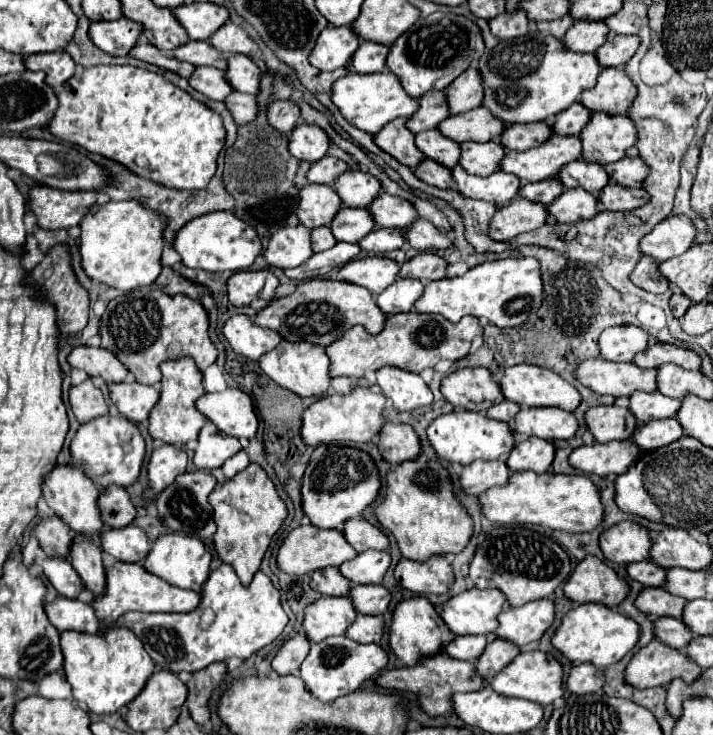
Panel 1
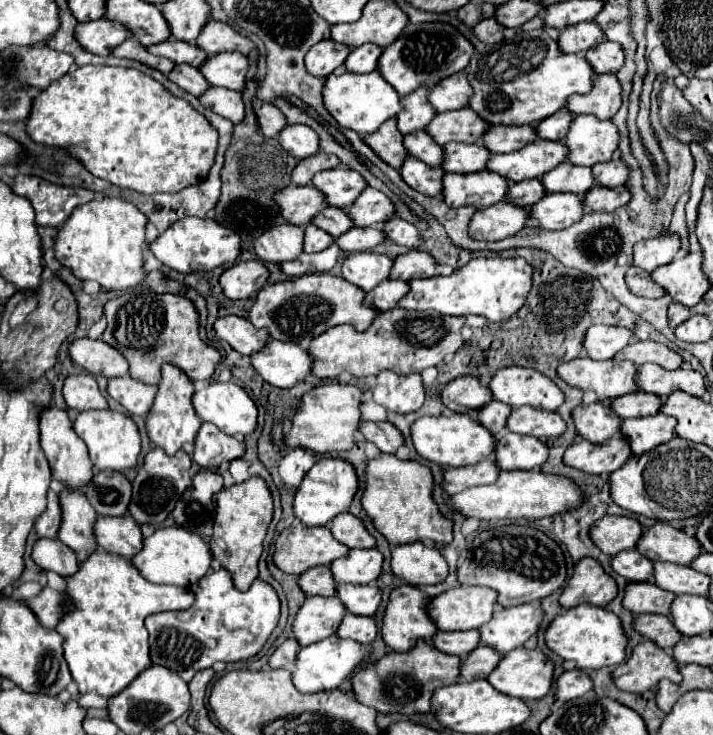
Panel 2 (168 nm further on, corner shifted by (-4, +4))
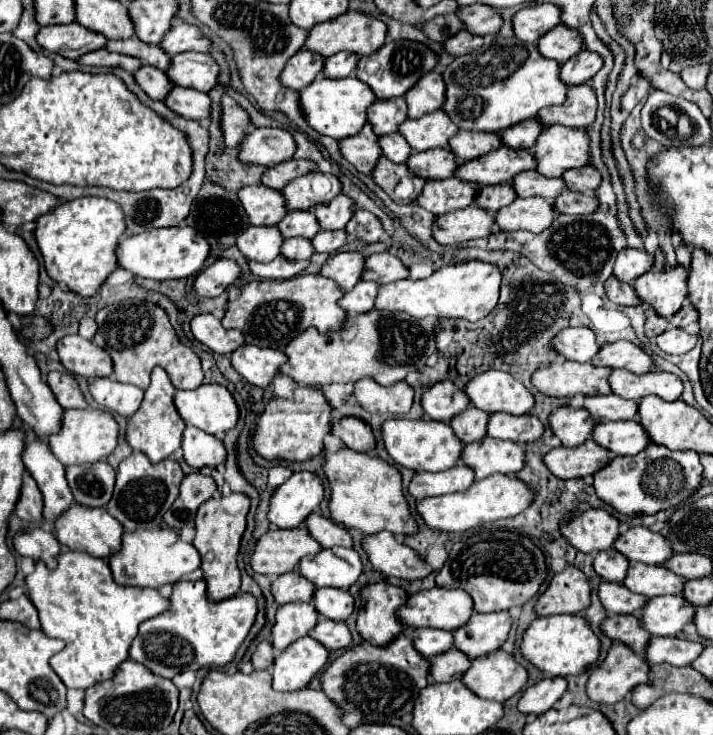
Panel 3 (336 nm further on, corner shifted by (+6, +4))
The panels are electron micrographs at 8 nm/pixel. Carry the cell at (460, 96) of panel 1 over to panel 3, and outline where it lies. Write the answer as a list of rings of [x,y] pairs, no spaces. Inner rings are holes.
[[[430,71],[424,75],[408,93],[408,117],[418,119],[426,113],[438,111],[444,105],[444,79],[440,71]]]

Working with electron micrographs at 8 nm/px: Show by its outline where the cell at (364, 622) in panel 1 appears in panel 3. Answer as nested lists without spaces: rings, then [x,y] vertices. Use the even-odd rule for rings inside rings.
[[[320,619],[320,623],[312,629],[310,637],[324,643],[324,647],[328,647],[330,651],[348,649],[352,645],[352,633],[344,621]]]

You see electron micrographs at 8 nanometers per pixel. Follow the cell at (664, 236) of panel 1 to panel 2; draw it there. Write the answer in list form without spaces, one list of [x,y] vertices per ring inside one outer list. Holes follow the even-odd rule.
[[[664,233],[660,239],[652,237],[634,245],[634,267],[640,267],[648,273],[670,263],[680,249],[680,239],[676,235]]]

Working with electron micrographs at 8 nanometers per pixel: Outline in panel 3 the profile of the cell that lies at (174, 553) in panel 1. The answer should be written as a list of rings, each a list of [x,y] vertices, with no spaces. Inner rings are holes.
[[[152,529],[152,531],[132,531],[124,533],[122,549],[112,555],[110,569],[114,581],[120,585],[136,587],[162,587],[166,583],[178,583],[192,571],[200,567],[200,555],[192,543],[184,543],[180,535],[172,529]]]

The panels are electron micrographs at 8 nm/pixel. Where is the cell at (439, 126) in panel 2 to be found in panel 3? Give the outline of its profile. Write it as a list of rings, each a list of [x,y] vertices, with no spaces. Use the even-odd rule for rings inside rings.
[[[438,109],[420,119],[408,119],[400,125],[400,133],[414,151],[428,151],[448,147],[448,141],[458,133],[458,127],[452,123],[452,119],[448,119],[448,115],[444,115],[444,111]]]

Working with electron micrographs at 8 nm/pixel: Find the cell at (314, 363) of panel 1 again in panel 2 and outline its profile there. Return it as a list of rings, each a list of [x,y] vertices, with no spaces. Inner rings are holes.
[[[270,341],[264,349],[254,353],[250,363],[266,383],[278,389],[290,389],[304,381],[312,367],[312,359],[306,349],[296,343],[278,341]]]

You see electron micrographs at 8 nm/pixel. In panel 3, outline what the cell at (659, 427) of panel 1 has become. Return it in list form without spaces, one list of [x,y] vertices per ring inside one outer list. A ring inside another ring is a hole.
[[[638,421],[598,423],[592,439],[614,455],[636,455],[650,443],[648,433]]]

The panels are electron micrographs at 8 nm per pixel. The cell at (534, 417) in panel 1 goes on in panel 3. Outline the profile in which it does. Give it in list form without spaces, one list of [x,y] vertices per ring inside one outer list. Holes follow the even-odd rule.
[[[492,413],[488,421],[488,435],[496,439],[530,443],[530,441],[538,441],[544,435],[544,425],[538,417],[530,413],[520,417],[508,413]]]

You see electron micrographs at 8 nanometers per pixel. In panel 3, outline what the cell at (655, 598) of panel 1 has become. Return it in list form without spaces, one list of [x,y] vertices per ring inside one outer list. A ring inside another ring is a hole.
[[[602,583],[598,589],[598,597],[608,613],[640,613],[648,597],[636,595],[628,591],[628,587],[620,583]]]

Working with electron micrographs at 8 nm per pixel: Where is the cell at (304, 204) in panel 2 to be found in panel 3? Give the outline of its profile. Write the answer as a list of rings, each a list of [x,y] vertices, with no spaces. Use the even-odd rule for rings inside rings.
[[[244,187],[238,193],[242,207],[246,209],[252,225],[278,225],[288,213],[288,203],[284,205],[284,195],[272,191],[270,187]]]

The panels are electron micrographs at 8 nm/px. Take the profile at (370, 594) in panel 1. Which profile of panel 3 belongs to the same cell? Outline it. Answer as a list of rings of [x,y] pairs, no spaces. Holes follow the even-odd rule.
[[[316,589],[314,607],[326,619],[346,621],[352,615],[352,611],[354,611],[354,597],[350,595],[350,591]]]

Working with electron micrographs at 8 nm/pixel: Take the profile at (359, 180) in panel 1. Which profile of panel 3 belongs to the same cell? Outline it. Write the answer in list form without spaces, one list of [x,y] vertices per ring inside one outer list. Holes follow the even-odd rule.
[[[310,171],[304,177],[294,179],[288,183],[288,187],[282,189],[282,195],[286,197],[288,209],[312,209],[318,203],[328,203],[336,195],[342,193],[342,183],[336,175],[332,173],[322,173],[322,171]]]

